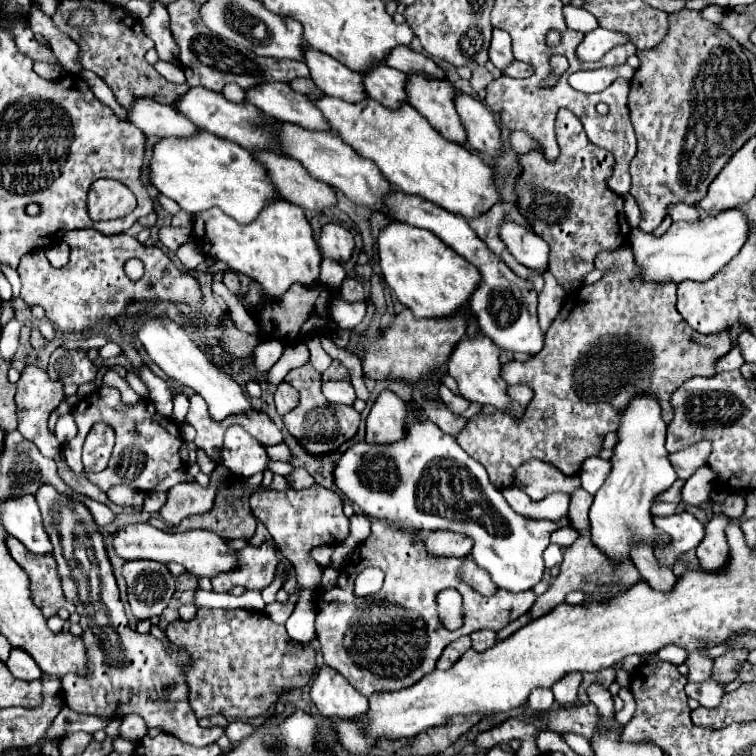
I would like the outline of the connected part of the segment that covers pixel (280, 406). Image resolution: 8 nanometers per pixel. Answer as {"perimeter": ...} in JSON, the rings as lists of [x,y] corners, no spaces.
{"perimeter":[[[281,382],[275,392],[275,404],[277,404],[277,412],[281,416],[285,416],[287,412],[291,412],[299,404],[299,392],[291,384]]]}

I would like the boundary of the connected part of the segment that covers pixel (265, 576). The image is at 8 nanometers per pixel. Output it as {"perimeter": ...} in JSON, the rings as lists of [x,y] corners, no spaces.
{"perimeter":[[[247,546],[237,552],[239,566],[233,572],[215,576],[213,590],[229,592],[233,586],[243,586],[247,590],[263,590],[273,582],[275,566],[277,566],[277,550],[273,546]]]}

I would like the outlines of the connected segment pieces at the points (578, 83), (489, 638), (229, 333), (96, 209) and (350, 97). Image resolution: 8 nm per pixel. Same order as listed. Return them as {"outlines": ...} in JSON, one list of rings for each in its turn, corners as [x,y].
{"outlines":[[[[621,64],[615,68],[601,68],[601,70],[581,70],[581,72],[575,72],[569,76],[569,84],[575,90],[593,94],[603,91],[615,78],[631,80],[633,74],[635,74],[635,70],[627,64]]],[[[491,630],[473,632],[469,638],[471,638],[473,648],[475,648],[477,652],[483,652],[483,650],[487,650],[487,648],[491,648],[491,646],[495,644],[495,632],[491,632]]],[[[231,318],[223,320],[221,322],[221,328],[225,330],[225,338],[223,338],[223,348],[233,354],[233,356],[247,356],[255,350],[257,344],[261,344],[261,338],[257,336],[251,336],[251,334],[245,334],[245,332],[239,332],[233,324]]],[[[97,180],[89,190],[87,208],[93,221],[113,220],[135,208],[135,196],[117,180]]],[[[307,48],[305,50],[305,64],[311,70],[313,82],[329,96],[343,98],[347,102],[365,100],[367,94],[363,92],[363,82],[357,72],[351,72],[341,62],[323,54],[319,50]]]]}

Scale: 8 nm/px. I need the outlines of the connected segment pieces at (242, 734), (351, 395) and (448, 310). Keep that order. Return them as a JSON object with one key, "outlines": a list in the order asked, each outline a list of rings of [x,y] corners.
{"outlines":[[[[235,720],[235,722],[229,722],[225,734],[231,742],[241,742],[247,738],[247,734],[251,734],[255,730],[255,726],[251,726],[249,722],[241,722],[241,720]]],[[[325,382],[323,384],[323,394],[329,402],[337,402],[337,404],[347,404],[353,406],[353,402],[357,400],[355,390],[351,386],[351,382]]],[[[391,222],[377,238],[379,268],[385,282],[395,292],[397,300],[405,304],[415,318],[449,318],[457,312],[467,314],[467,336],[479,334],[479,324],[471,312],[471,296],[481,282],[479,270],[465,258],[453,252],[433,232],[415,228],[403,222]]]]}

